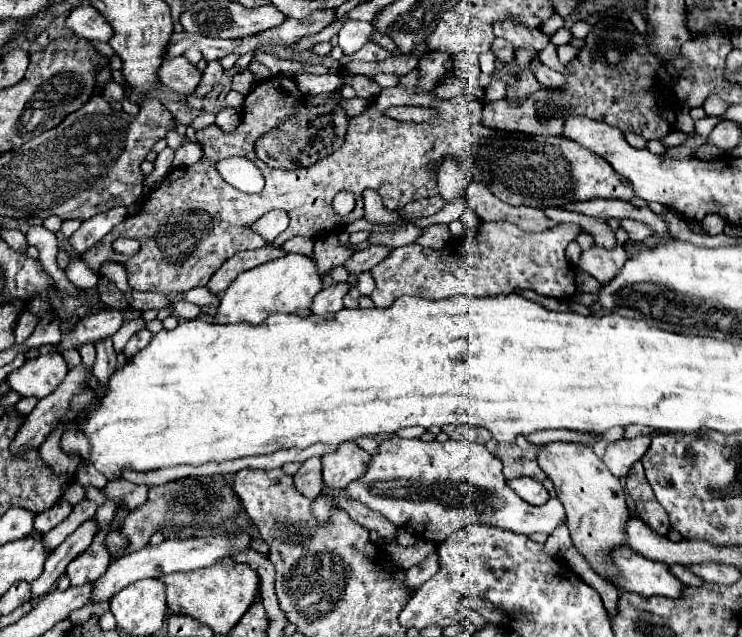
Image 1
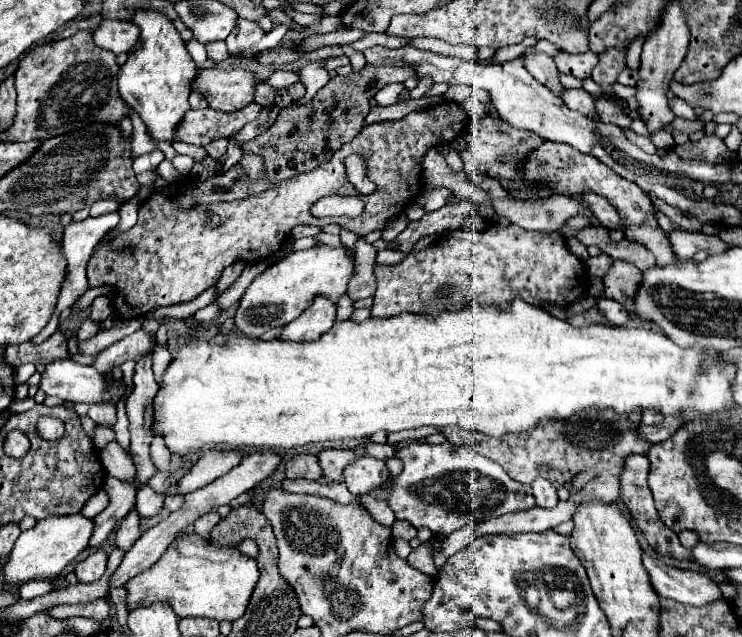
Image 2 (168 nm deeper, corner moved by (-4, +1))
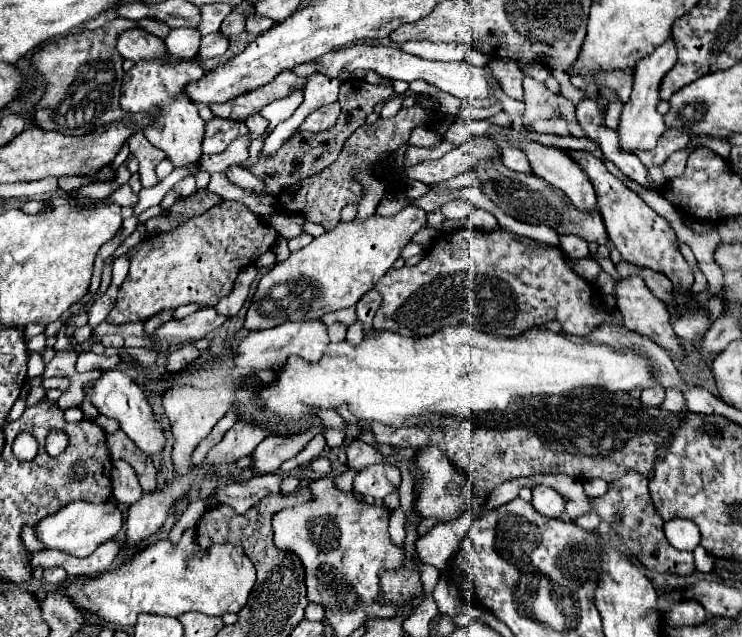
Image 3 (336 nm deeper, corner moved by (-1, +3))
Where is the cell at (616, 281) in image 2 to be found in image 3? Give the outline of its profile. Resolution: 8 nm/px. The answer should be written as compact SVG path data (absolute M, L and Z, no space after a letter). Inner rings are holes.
M628 277L616 285L616 307L622 313L624 327L628 331L634 331L638 335L652 339L654 343L658 343L666 351L672 351L672 355L678 357L680 361L686 357L686 351L682 347L682 339L676 339L676 335L672 331L672 323L670 323L670 315L668 315L666 305L650 293L650 289L644 285L644 281L640 277Z

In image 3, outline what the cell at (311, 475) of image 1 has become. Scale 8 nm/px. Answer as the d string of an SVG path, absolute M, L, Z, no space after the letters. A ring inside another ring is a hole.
M356 439L348 451L348 469L364 469L368 465L374 465L374 463L382 463L382 455L368 443Z

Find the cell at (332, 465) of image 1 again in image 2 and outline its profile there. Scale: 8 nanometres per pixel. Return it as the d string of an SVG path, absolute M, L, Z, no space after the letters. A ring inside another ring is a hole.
M359 457L347 465L347 469L343 471L343 479L351 493L365 495L371 489L383 485L389 479L389 471L385 467L385 461L381 459Z

